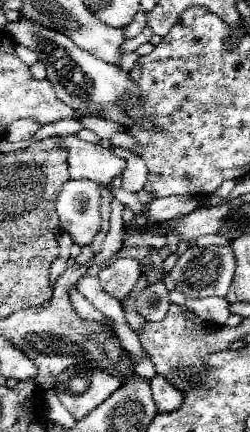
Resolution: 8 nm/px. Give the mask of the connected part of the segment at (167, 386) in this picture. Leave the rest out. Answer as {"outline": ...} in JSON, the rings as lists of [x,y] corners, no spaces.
{"outline":[[[155,375],[151,379],[151,391],[159,413],[177,411],[177,407],[181,407],[183,403],[183,393],[173,383],[169,383],[163,375]]]}

